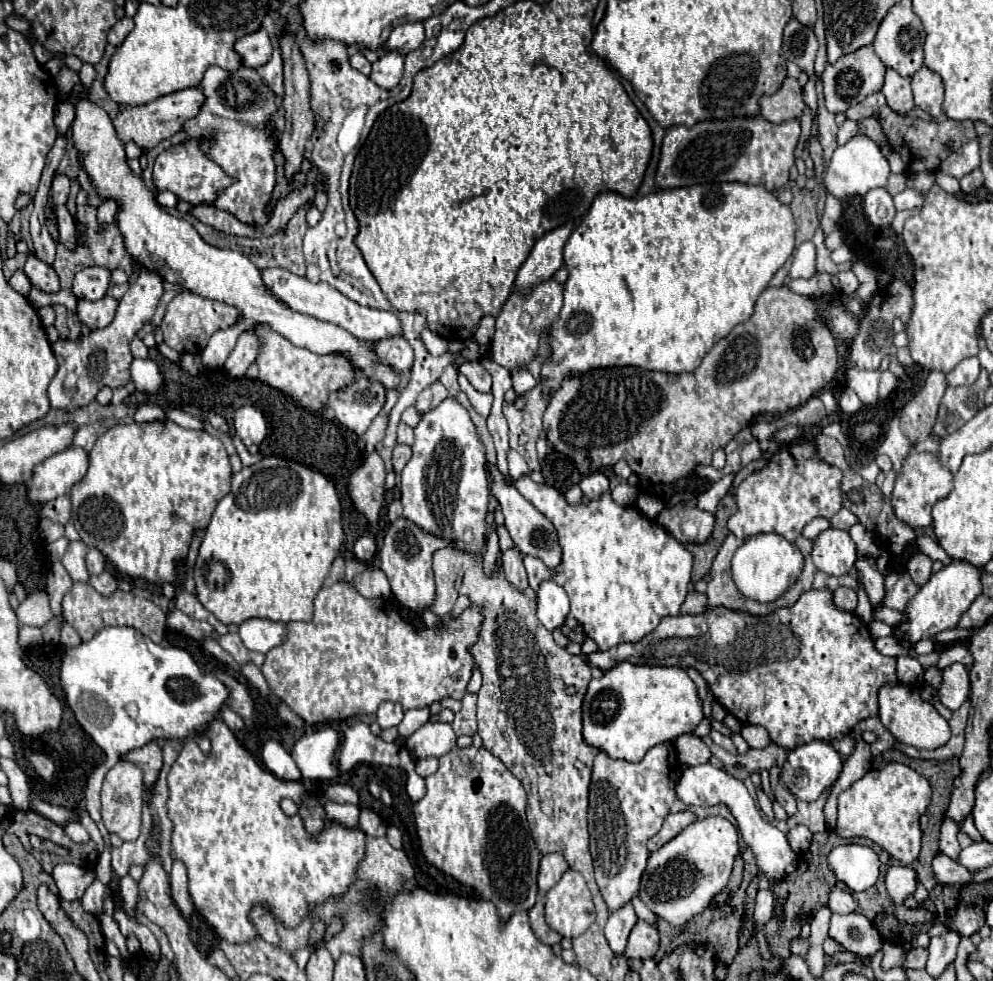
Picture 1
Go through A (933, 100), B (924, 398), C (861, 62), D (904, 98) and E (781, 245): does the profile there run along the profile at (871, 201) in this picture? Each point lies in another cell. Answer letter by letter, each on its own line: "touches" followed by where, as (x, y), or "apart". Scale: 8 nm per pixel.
A: apart
B: apart
C: apart
D: apart
E: apart

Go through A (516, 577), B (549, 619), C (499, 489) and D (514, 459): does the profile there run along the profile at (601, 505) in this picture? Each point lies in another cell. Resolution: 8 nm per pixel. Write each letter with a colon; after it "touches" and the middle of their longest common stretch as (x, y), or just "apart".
A: apart
B: touches (566, 594)
C: touches (546, 518)
D: touches (521, 476)

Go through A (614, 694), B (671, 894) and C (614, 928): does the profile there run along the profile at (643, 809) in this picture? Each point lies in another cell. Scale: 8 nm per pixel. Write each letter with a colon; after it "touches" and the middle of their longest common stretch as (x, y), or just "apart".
A: touches (633, 762)
B: touches (642, 873)
C: touches (620, 907)

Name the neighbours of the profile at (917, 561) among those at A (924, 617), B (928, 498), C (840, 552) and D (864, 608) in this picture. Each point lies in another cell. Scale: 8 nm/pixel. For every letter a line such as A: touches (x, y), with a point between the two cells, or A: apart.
A: touches (927, 580)
B: apart
C: apart
D: apart

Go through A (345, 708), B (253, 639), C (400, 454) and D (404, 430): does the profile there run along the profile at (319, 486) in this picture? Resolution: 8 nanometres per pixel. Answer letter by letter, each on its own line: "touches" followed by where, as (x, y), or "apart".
A: touches (312, 613)
B: touches (261, 618)
C: apart
D: apart

